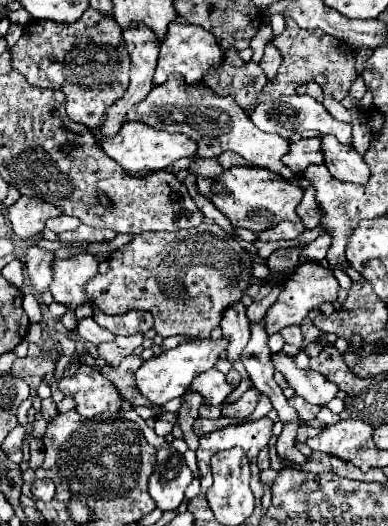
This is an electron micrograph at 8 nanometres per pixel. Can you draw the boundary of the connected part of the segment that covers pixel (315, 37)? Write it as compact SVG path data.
M285 17L285 31L277 37L273 37L275 47L283 55L283 63L279 67L279 73L273 81L267 83L263 93L259 95L259 101L273 101L281 95L295 95L297 87L309 81L315 81L321 85L325 97L333 97L337 101L343 101L349 95L351 83L359 77L355 69L355 51L347 47L347 43L327 35L325 31L315 29L301 29L291 17Z

